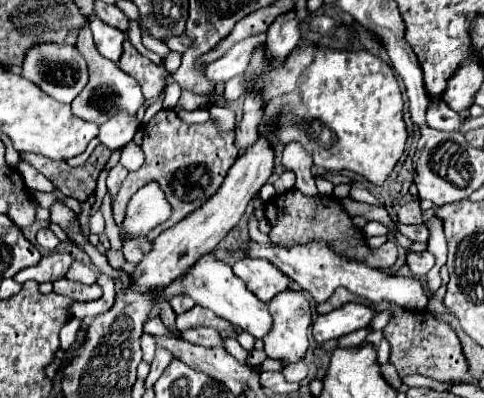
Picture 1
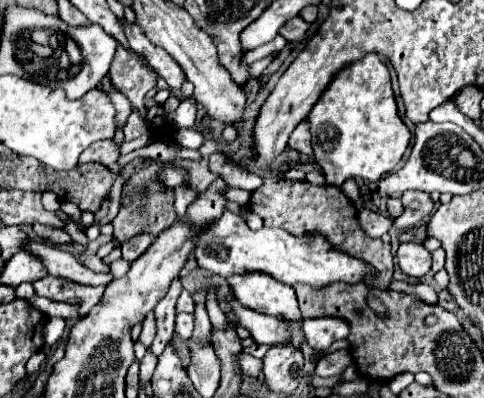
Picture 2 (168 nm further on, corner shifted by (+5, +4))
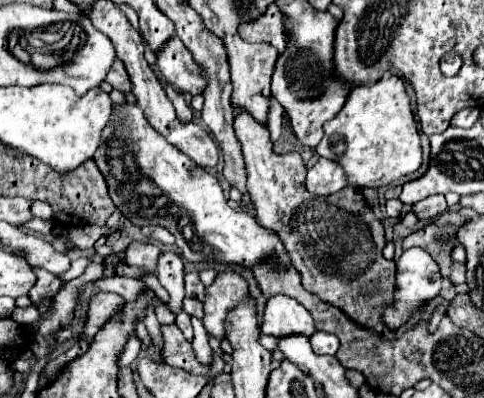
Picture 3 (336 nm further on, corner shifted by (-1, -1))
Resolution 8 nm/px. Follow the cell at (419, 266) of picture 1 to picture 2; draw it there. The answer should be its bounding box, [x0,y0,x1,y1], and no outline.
[396,242,432,278]

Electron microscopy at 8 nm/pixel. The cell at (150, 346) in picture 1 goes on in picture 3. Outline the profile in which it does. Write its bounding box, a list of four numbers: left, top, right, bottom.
[155,303,175,325]

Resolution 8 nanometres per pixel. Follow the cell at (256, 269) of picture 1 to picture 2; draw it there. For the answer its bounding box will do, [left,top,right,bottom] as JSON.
[228,274,302,322]

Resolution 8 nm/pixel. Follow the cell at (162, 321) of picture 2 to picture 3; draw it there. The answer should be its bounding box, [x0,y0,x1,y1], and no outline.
[156,251,184,315]

